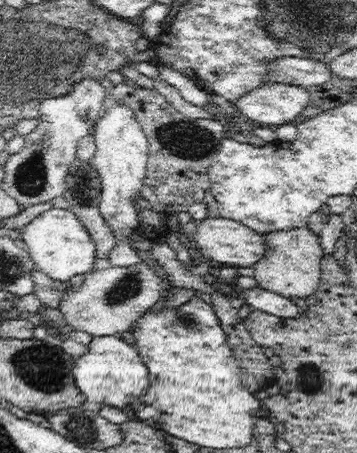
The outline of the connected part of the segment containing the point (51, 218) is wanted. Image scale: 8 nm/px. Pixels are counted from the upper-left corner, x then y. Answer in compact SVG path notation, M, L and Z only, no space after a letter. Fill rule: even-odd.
M51 208L36 216L21 230L20 243L27 246L27 251L35 263L35 268L48 274L55 280L69 280L76 274L93 271L96 250L90 234L77 214L70 209Z

